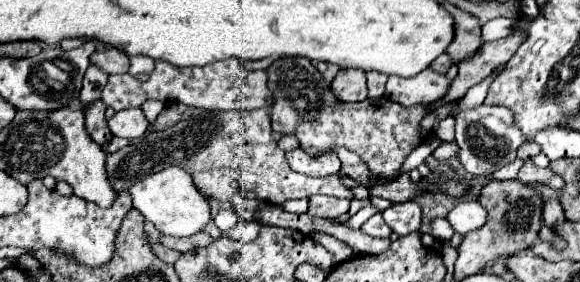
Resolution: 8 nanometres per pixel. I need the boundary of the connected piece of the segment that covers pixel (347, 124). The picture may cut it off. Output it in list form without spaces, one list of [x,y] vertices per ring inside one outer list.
[[[304,57],[276,59],[276,65],[268,69],[268,87],[274,91],[272,129],[286,135],[294,133],[310,155],[318,155],[330,145],[342,145],[360,155],[372,173],[390,179],[398,175],[404,159],[420,143],[418,123],[426,115],[422,105],[404,107],[388,99],[364,99],[362,103],[332,109],[332,89]]]

